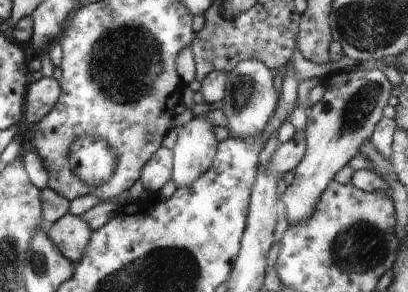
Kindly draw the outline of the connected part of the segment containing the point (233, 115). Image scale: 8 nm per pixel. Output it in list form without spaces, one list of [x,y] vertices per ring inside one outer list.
[[[248,58],[240,60],[230,72],[226,73],[226,94],[224,94],[224,107],[221,109],[228,120],[227,130],[235,138],[248,140],[260,138],[262,130],[278,109],[279,96],[274,88],[275,73],[260,60]]]

